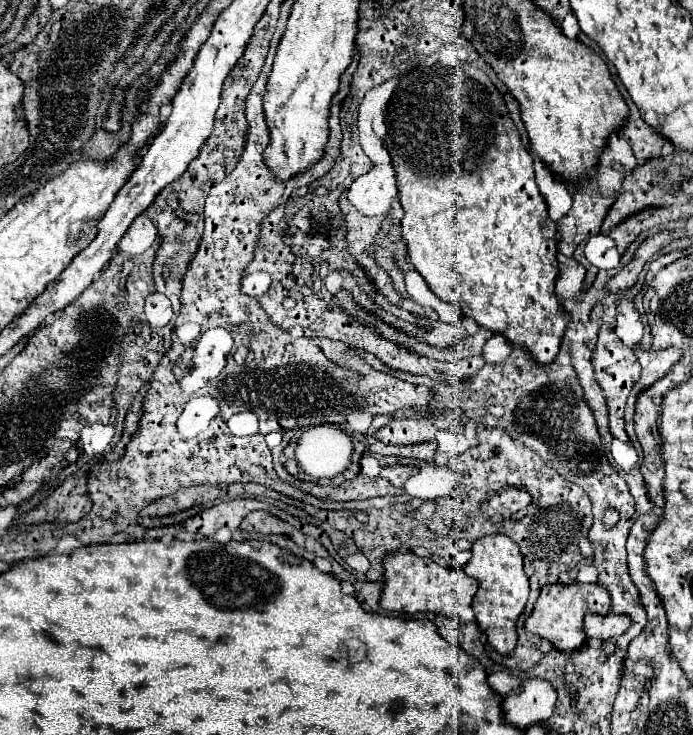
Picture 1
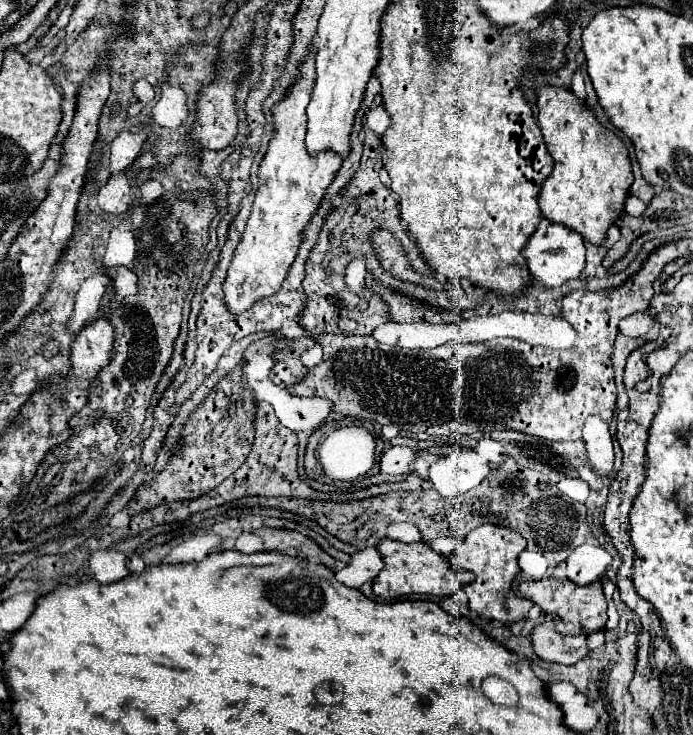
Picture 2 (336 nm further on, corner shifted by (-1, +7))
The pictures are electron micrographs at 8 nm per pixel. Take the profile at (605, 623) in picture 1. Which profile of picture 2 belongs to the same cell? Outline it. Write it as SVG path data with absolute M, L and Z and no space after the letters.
M553 621L535 625L535 629L529 633L529 639L535 655L543 661L575 665L589 653L585 643L587 635L561 635L555 631Z

